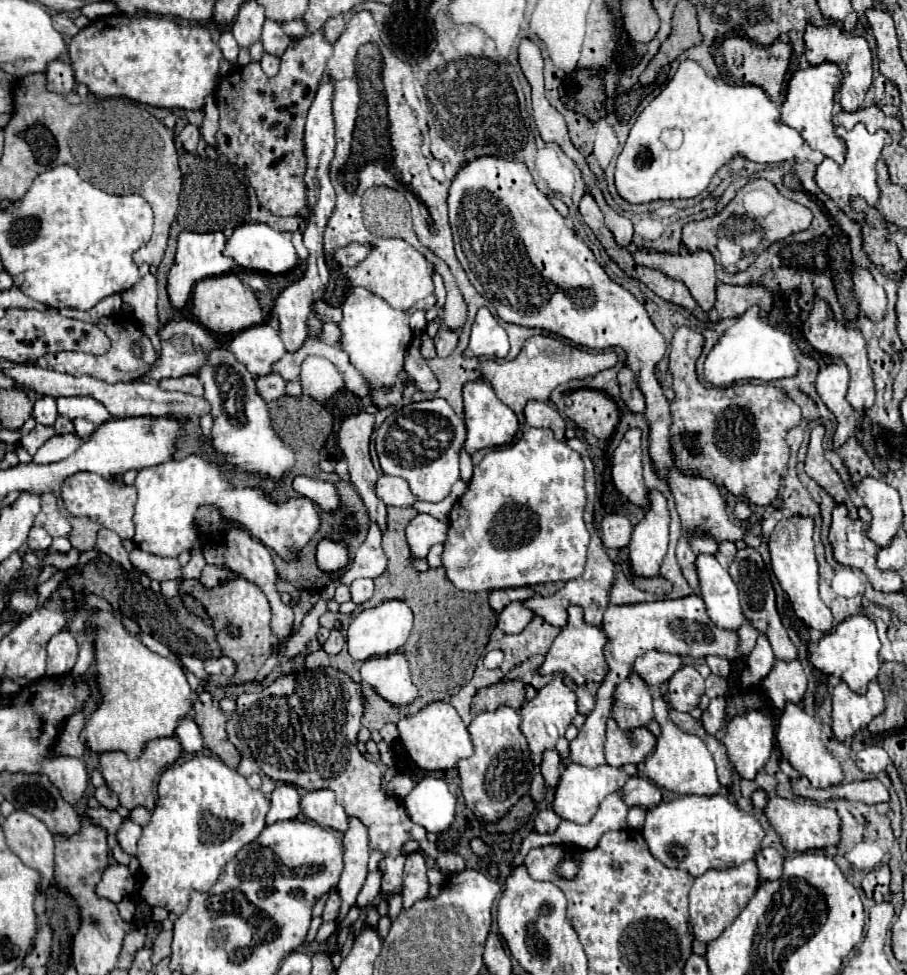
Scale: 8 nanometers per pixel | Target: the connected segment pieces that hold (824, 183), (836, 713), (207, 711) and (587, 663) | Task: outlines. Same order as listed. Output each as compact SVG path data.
M857 123L851 131L847 131L845 127L837 127L835 129L837 137L847 145L847 153L845 153L845 163L843 165L837 165L833 159L825 157L819 165L817 165L817 171L815 171L815 181L819 185L819 189L829 195L835 205L843 211L843 213L849 213L849 199L851 197L863 197L869 205L875 205L877 199L879 199L879 187L877 187L877 175L875 175L875 163L881 155L881 149L885 145L889 145L889 135L879 129L875 133L869 133L865 129L865 125Z
M877 681L869 683L865 695L855 695L845 683L839 683L833 691L833 715L831 729L837 741L845 741L859 729L867 727L873 717L885 709L883 693Z
M207 691L199 693L199 699L195 701L193 711L195 711L195 723L199 725L205 745L211 749L211 753L215 753L227 767L237 769L241 755L227 739L227 731L225 731L227 717L211 701L211 697L207 697Z
M571 605L567 609L567 625L561 627L561 633L555 637L553 645L549 647L549 653L545 655L545 661L539 667L541 675L549 675L549 673L565 673L569 679L573 679L577 685L585 685L587 681L595 681L601 683L607 675L607 663L603 659L603 647L607 637L603 635L603 631L599 627L587 625L583 621L583 609L577 605Z

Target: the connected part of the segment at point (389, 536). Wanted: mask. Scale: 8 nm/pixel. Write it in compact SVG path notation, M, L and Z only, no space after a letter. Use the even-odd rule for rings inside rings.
M387 507L389 527L387 527L387 533L383 535L383 549L389 559L389 565L387 565L387 571L375 579L375 595L369 601L365 601L361 607L363 609L377 607L379 603L389 601L389 599L405 601L411 607L415 623L413 623L409 641L401 647L401 653L409 661L413 683L419 689L419 699L415 699L409 705L401 705L401 707L389 705L389 701L385 701L373 687L363 685L365 683L361 681L359 674L362 661L354 661L347 653L347 649L343 649L337 655L328 655L320 649L306 656L304 666L299 670L314 670L331 665L331 667L345 671L355 682L361 684L363 697L367 699L363 727L367 727L369 731L381 729L387 721L397 723L399 719L407 715L415 715L421 707L433 701L447 701L451 695L455 695L463 685L471 681L479 655L485 649L489 635L497 625L497 613L487 603L487 595L489 595L487 591L465 593L465 591L455 589L445 577L445 569L441 567L439 569L431 567L425 573L419 573L417 569L411 567L411 553L409 553L409 545L405 539L405 527L415 515L417 511L411 507L405 507L405 509ZM368 690L372 690L373 693L364 693Z

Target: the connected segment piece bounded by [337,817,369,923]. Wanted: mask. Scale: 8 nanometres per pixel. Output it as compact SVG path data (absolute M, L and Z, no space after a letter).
M351 817L349 819L349 829L343 833L343 861L345 861L345 869L341 873L341 879L337 883L337 891L343 899L341 905L341 913L339 913L339 921L345 919L345 915L349 913L349 909L355 903L355 897L368 875L368 861L369 861L369 838L368 831L365 825Z

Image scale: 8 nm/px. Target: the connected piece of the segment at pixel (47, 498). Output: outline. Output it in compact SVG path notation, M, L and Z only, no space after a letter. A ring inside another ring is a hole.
M52 492L44 493L41 498L41 510L35 516L34 525L43 526L51 537L67 537L71 531L71 523L61 515L57 507L57 499Z

